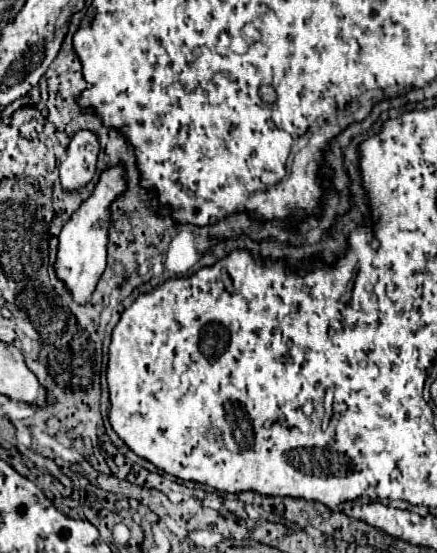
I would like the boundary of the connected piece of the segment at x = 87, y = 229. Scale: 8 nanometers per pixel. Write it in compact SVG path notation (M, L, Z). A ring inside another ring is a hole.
M110 166L102 170L100 180L92 192L92 196L82 202L82 206L72 214L72 218L64 224L60 232L60 246L58 246L58 258L54 264L56 276L64 280L64 284L70 288L74 300L78 304L86 304L106 268L106 254L108 254L108 234L110 234L110 222L112 202L122 196L128 190L126 180L126 168L122 166Z

